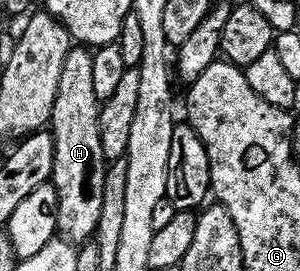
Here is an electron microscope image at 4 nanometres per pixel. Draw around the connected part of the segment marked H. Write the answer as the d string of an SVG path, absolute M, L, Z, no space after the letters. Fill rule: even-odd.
M74 46L62 62L62 78L58 78L58 94L54 94L54 110L50 131L54 138L54 166L50 183L58 194L56 230L73 246L91 241L96 235L102 207L102 188L106 161L100 138L100 104L94 94L94 62L92 52Z

